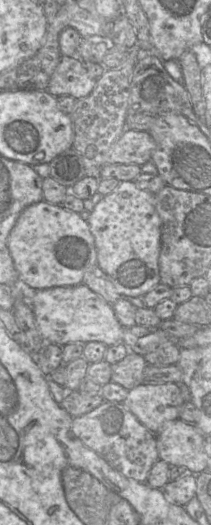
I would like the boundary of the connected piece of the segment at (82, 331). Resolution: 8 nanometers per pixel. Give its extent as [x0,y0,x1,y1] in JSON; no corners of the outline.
[31,283,124,347]

